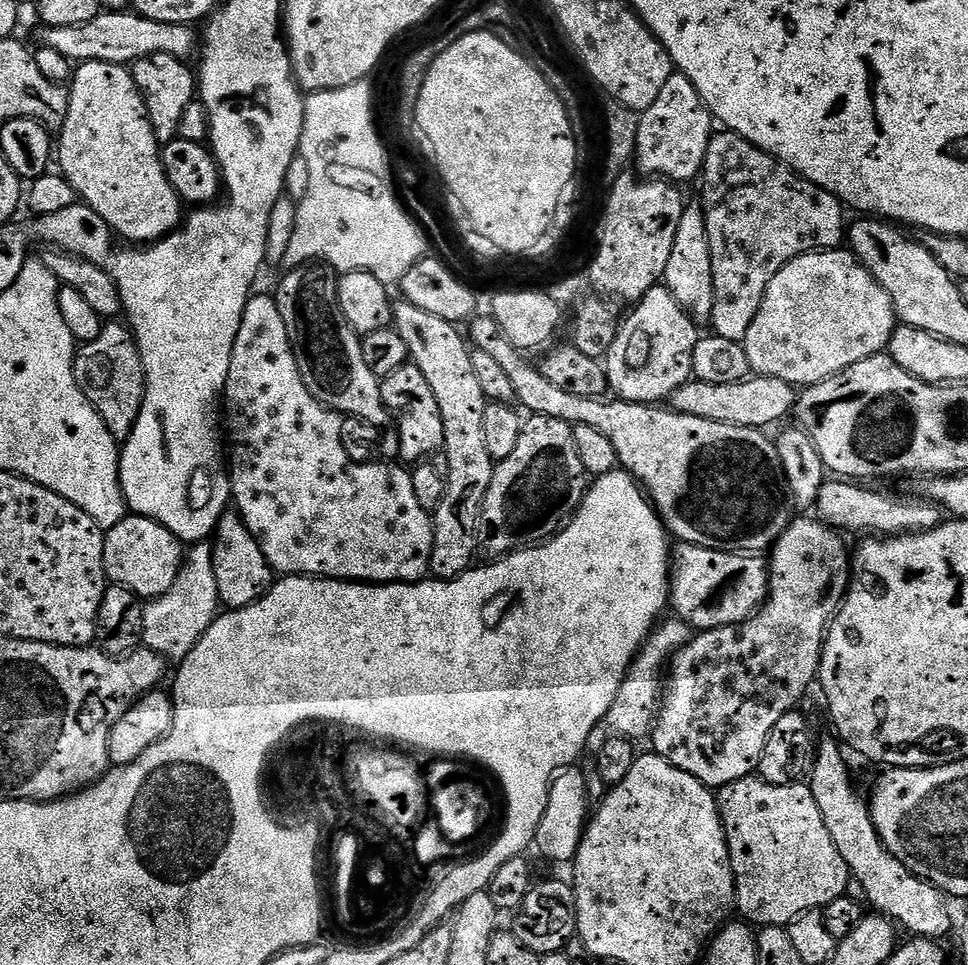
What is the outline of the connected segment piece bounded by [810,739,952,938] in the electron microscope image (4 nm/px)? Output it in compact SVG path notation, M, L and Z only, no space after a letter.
M821 739L817 743L810 787L814 802L818 802L818 810L822 810L822 822L826 822L826 830L830 830L830 838L834 838L834 846L838 846L838 854L842 854L851 879L860 883L865 898L876 907L873 909L895 922L903 931L905 928L913 937L944 938L940 936L946 935L952 928L945 893L928 880L906 870L906 866L902 866L902 862L898 862L890 850L886 850L872 821L869 801L865 797L863 800L852 785L852 776L844 761L845 749L835 739L832 740Z

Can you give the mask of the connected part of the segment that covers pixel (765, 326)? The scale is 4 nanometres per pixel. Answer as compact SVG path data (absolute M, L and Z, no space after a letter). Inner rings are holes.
M821 250L794 258L774 274L742 343L755 375L782 378L782 382L807 386L854 366L854 362L862 362L862 358L881 355L897 326L890 294L882 290L859 258L851 250Z

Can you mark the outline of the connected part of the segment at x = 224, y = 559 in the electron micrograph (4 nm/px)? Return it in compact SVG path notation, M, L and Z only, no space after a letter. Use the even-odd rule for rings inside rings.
M225 514L217 522L210 547L214 582L218 582L218 598L225 609L245 608L267 594L274 583L272 567L266 562L266 554L262 554L258 542L239 514Z

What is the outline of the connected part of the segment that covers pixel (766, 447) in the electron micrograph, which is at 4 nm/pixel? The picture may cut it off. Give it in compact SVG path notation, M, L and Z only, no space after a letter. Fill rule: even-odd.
M477 315L470 326L471 347L482 354L490 354L490 358L496 359L502 370L506 370L510 383L514 386L515 403L525 413L558 418L570 425L594 426L594 430L598 430L605 438L610 438L619 467L642 485L660 516L660 521L679 543L723 552L764 554L786 530L790 519L790 497L784 483L782 462L778 458L775 443L771 439L767 440L764 437L767 435L761 429L730 426L726 422L710 422L710 418L694 418L690 414L674 412L664 406L631 404L630 401L619 398L579 396L566 390L558 390L558 386L542 378L539 367L532 365L531 368L524 361L525 353L515 348L510 338L506 338L506 334L502 334L498 322L491 315Z

